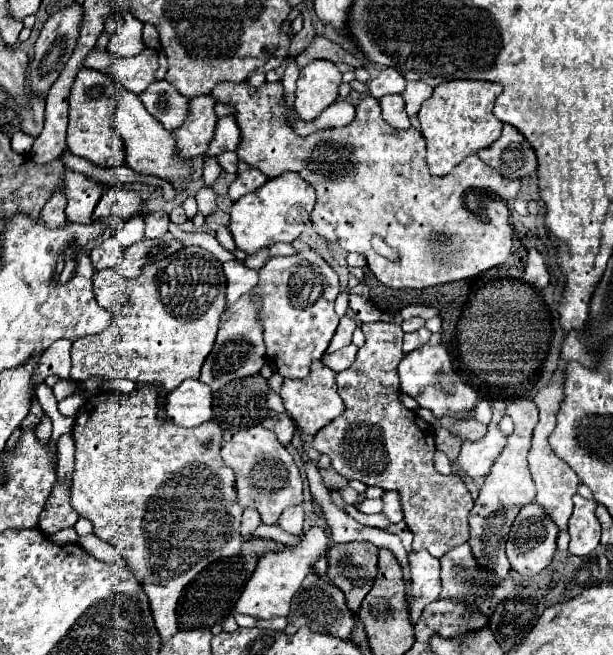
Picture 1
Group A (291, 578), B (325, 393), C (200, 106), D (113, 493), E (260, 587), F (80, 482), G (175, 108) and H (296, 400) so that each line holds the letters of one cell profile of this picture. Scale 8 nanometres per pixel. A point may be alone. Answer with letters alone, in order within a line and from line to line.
A E
B H
C
D F
G

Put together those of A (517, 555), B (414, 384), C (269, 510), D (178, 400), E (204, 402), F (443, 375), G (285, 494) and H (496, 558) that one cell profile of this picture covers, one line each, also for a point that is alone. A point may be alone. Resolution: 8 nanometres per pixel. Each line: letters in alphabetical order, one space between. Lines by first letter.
A
B F
C G
D E
H

